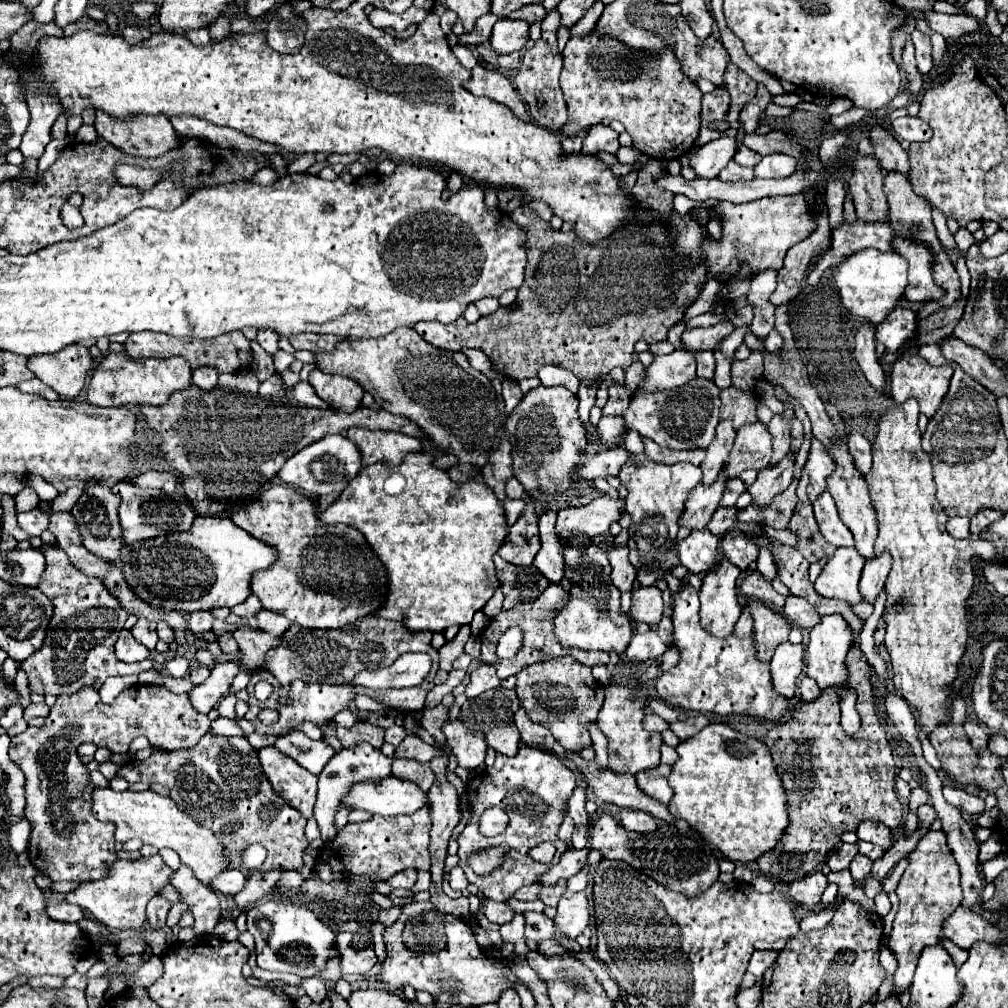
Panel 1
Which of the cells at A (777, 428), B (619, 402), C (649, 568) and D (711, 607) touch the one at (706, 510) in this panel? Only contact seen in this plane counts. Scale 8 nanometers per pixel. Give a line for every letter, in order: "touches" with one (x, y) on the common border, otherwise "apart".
A: apart
B: apart
C: touches (685, 504)
D: apart

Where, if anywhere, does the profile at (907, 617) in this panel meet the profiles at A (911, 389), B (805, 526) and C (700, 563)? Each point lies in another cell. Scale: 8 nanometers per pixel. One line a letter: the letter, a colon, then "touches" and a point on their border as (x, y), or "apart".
A: touches (913, 399)
B: apart
C: apart

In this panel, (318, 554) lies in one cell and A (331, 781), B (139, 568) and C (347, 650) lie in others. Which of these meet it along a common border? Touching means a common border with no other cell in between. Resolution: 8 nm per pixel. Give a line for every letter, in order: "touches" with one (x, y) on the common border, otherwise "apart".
A: apart
B: touches (265, 543)
C: touches (333, 628)

